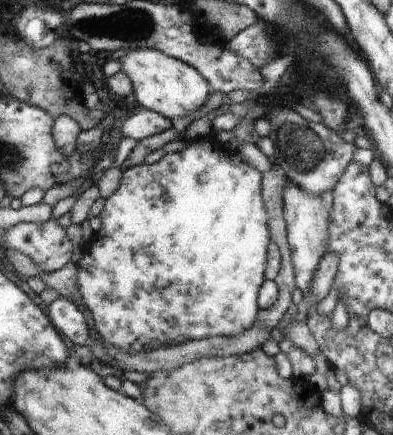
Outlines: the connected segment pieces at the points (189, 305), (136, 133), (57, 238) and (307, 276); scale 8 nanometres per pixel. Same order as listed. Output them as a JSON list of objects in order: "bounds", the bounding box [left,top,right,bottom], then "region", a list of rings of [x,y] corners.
[{"bounds":[78,134,272,352],"region":[[[215,134],[188,141],[184,150],[167,154],[155,164],[142,164],[127,169],[119,189],[107,200],[100,216],[103,219],[103,227],[97,232],[98,239],[92,242],[92,247],[85,250],[84,258],[79,262],[78,282],[82,288],[84,300],[94,312],[98,330],[104,340],[112,342],[116,348],[122,348],[126,352],[142,352],[142,350],[160,349],[166,345],[182,345],[192,340],[203,340],[212,336],[237,336],[247,332],[248,328],[254,327],[261,311],[259,292],[267,281],[269,260],[267,253],[272,243],[268,229],[268,216],[262,202],[262,172],[243,161],[236,151],[223,147]]]},{"bounds":[122,108,174,142],"region":[[[140,108],[136,115],[128,118],[122,128],[128,137],[140,142],[146,138],[164,133],[172,129],[173,126],[174,124],[172,124],[170,118],[158,112]]]},{"bounds":[8,219,74,272],"region":[[[58,219],[48,220],[37,224],[20,224],[8,232],[8,246],[16,248],[20,252],[26,252],[44,272],[56,272],[62,270],[72,262],[74,254],[74,242],[68,236],[67,228],[57,222]]]},{"bounds":[284,182,334,294],"region":[[[289,182],[284,190],[284,205],[287,242],[294,268],[295,286],[304,294],[308,292],[314,272],[331,244],[331,212],[334,206],[334,193],[333,190],[326,190],[316,196]]]}]

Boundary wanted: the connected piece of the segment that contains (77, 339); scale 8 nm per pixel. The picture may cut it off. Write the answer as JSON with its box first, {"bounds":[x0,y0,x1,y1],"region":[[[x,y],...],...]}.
{"bounds":[49,297,91,346],"region":[[[62,297],[49,306],[51,320],[66,338],[78,345],[90,346],[91,329],[86,314],[71,298]]]}

